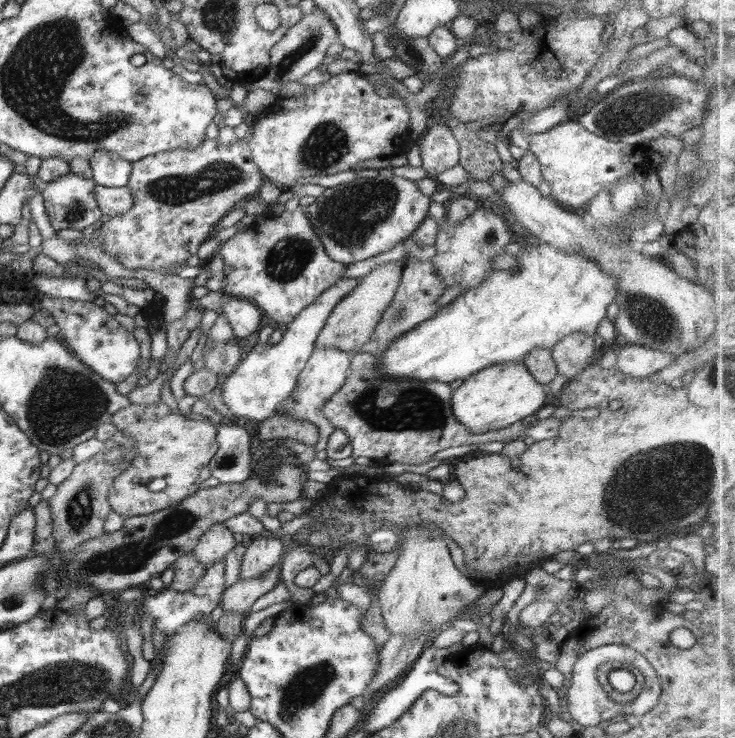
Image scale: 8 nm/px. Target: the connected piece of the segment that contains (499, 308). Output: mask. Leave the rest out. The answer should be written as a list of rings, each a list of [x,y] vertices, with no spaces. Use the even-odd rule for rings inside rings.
[[[520,241],[520,244],[524,248],[524,252],[515,257],[518,261],[516,261],[514,267],[510,267],[508,271],[490,271],[490,273],[482,279],[480,285],[468,289],[466,293],[457,296],[451,303],[440,307],[432,318],[424,320],[424,322],[418,324],[416,328],[404,334],[404,336],[396,338],[396,340],[388,346],[388,350],[384,350],[384,352],[380,353],[380,366],[378,366],[378,371],[382,371],[384,375],[388,375],[388,377],[392,377],[392,379],[418,379],[420,381],[436,379],[438,381],[451,383],[458,379],[464,380],[466,377],[494,364],[512,361],[524,362],[524,357],[528,356],[528,353],[536,349],[536,347],[552,350],[554,343],[558,343],[562,337],[568,336],[570,333],[580,331],[582,333],[590,333],[591,335],[596,334],[598,324],[607,317],[606,308],[613,307],[614,298],[616,294],[618,294],[618,287],[614,285],[616,284],[616,279],[614,279],[610,273],[606,273],[606,271],[602,269],[602,265],[600,265],[596,259],[589,258],[585,256],[585,254],[577,254],[576,252],[569,254],[564,250],[554,248],[552,244],[544,241],[534,242],[533,244],[530,244],[528,241]]]

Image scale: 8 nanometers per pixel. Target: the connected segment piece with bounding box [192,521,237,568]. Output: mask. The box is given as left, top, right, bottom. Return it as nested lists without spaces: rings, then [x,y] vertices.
[[[224,521],[212,524],[194,547],[193,555],[208,568],[218,560],[225,560],[226,555],[237,545]]]

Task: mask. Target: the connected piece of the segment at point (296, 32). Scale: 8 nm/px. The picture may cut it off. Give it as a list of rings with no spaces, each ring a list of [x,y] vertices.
[[[318,7],[310,14],[306,14],[297,24],[288,28],[287,34],[272,48],[271,63],[264,74],[246,84],[249,91],[258,87],[274,92],[282,88],[282,82],[298,81],[298,78],[318,68],[326,56],[326,51],[339,39],[336,26],[330,18]]]

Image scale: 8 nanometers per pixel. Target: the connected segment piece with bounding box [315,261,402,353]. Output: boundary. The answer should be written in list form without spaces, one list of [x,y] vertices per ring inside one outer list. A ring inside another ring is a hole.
[[[390,261],[388,264],[376,266],[370,273],[360,277],[354,290],[346,293],[332,309],[324,328],[316,338],[315,347],[336,347],[341,351],[350,353],[354,348],[366,346],[371,341],[372,333],[382,319],[386,307],[394,299],[401,276],[401,262]]]

